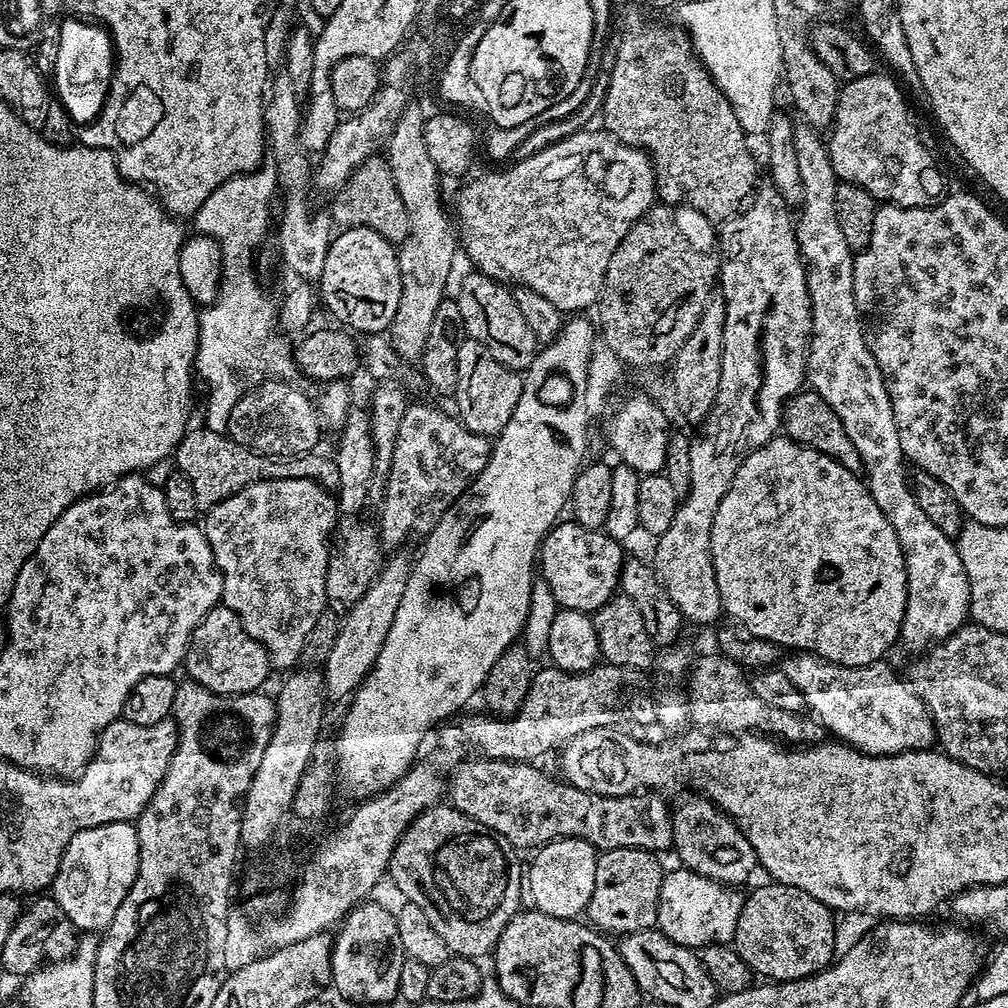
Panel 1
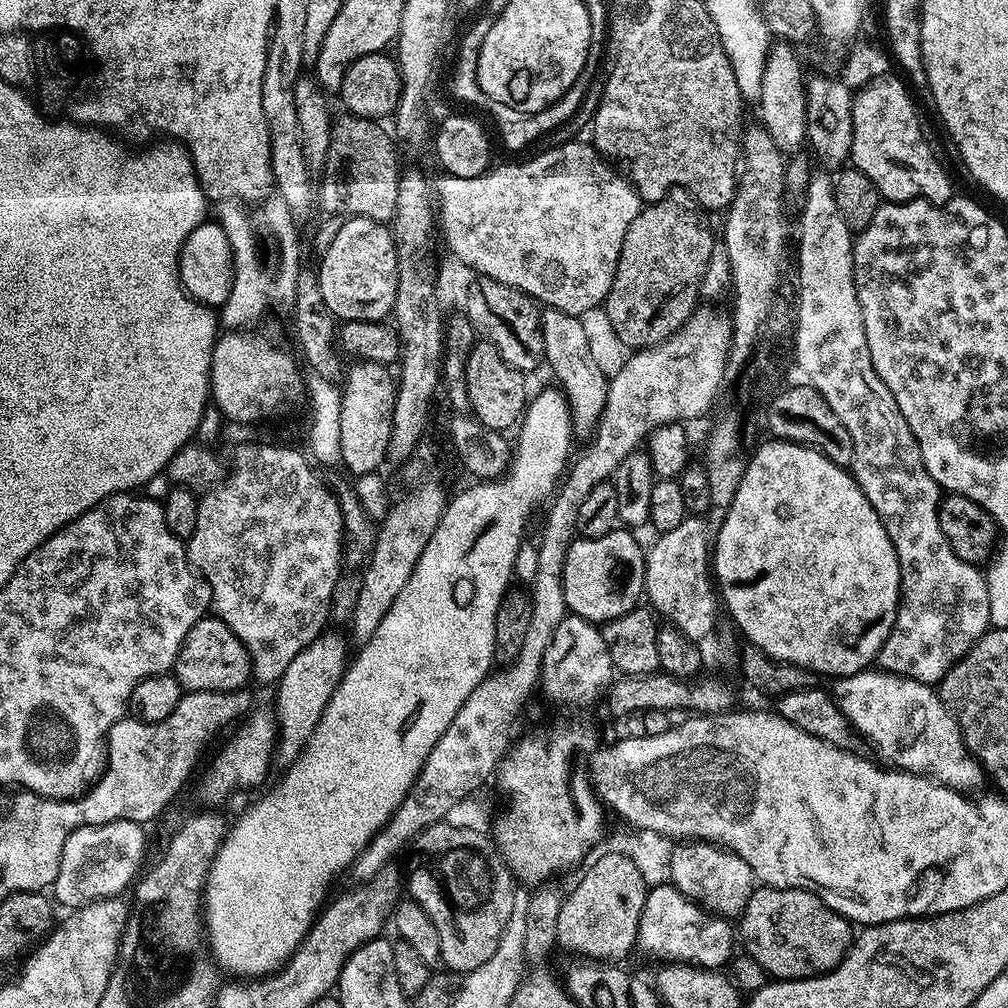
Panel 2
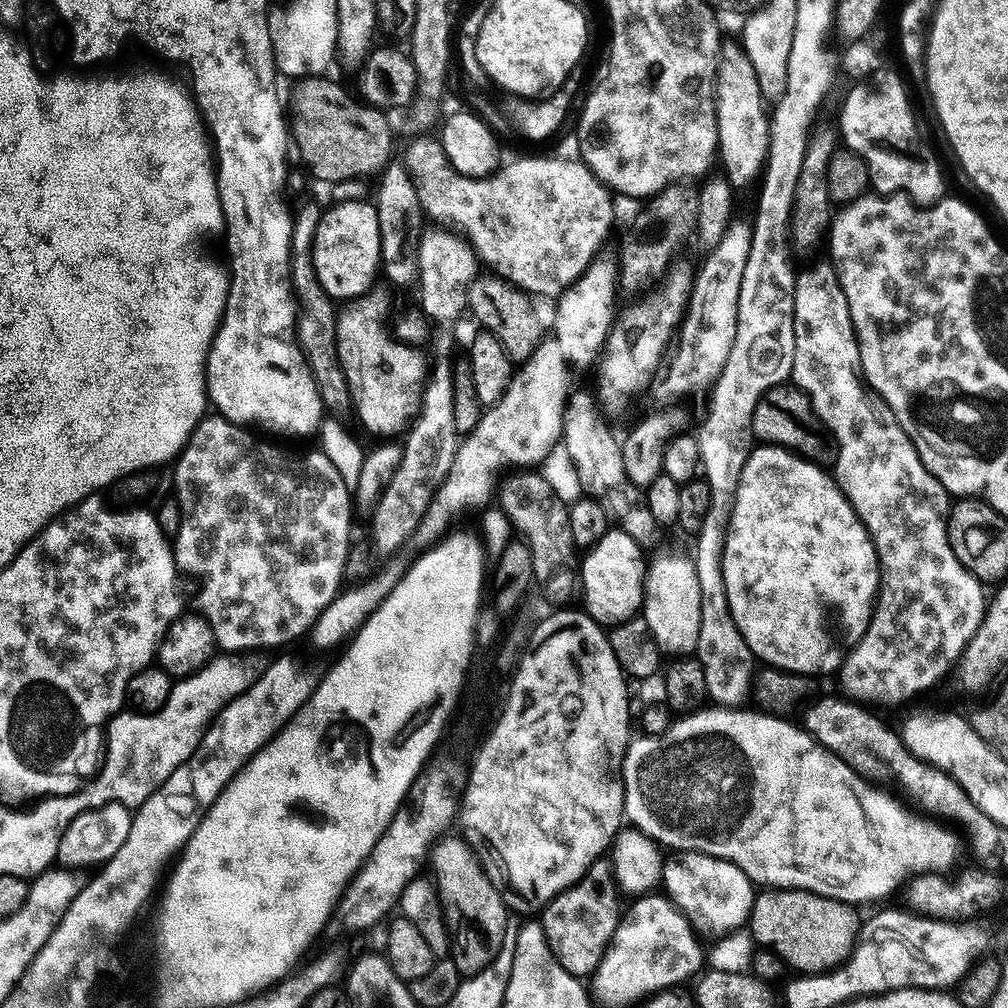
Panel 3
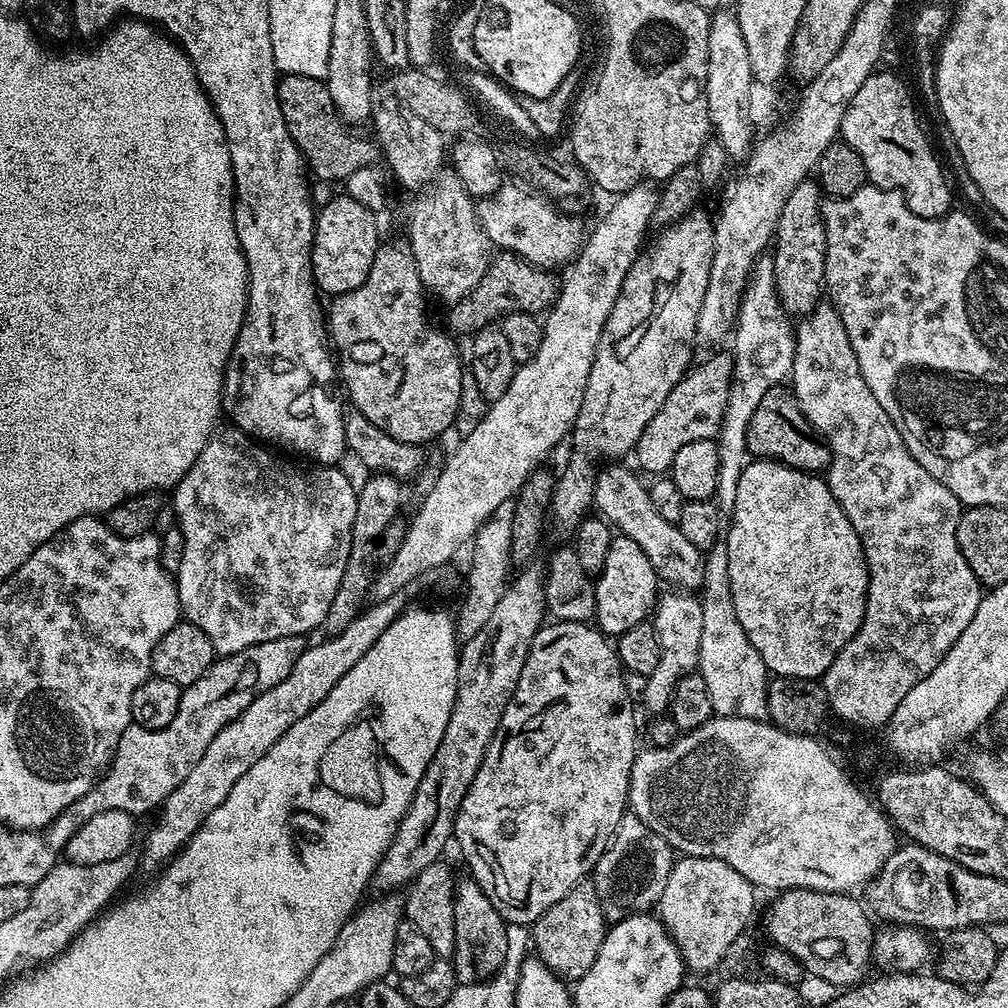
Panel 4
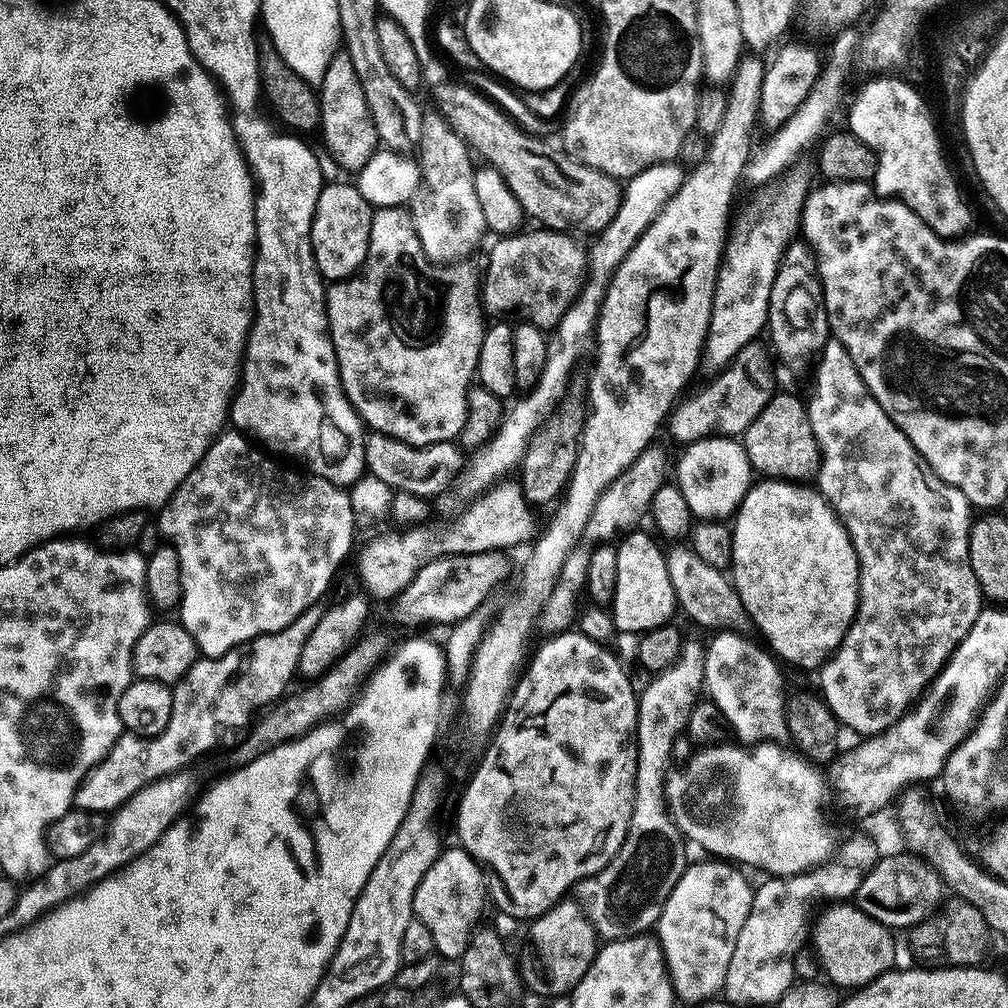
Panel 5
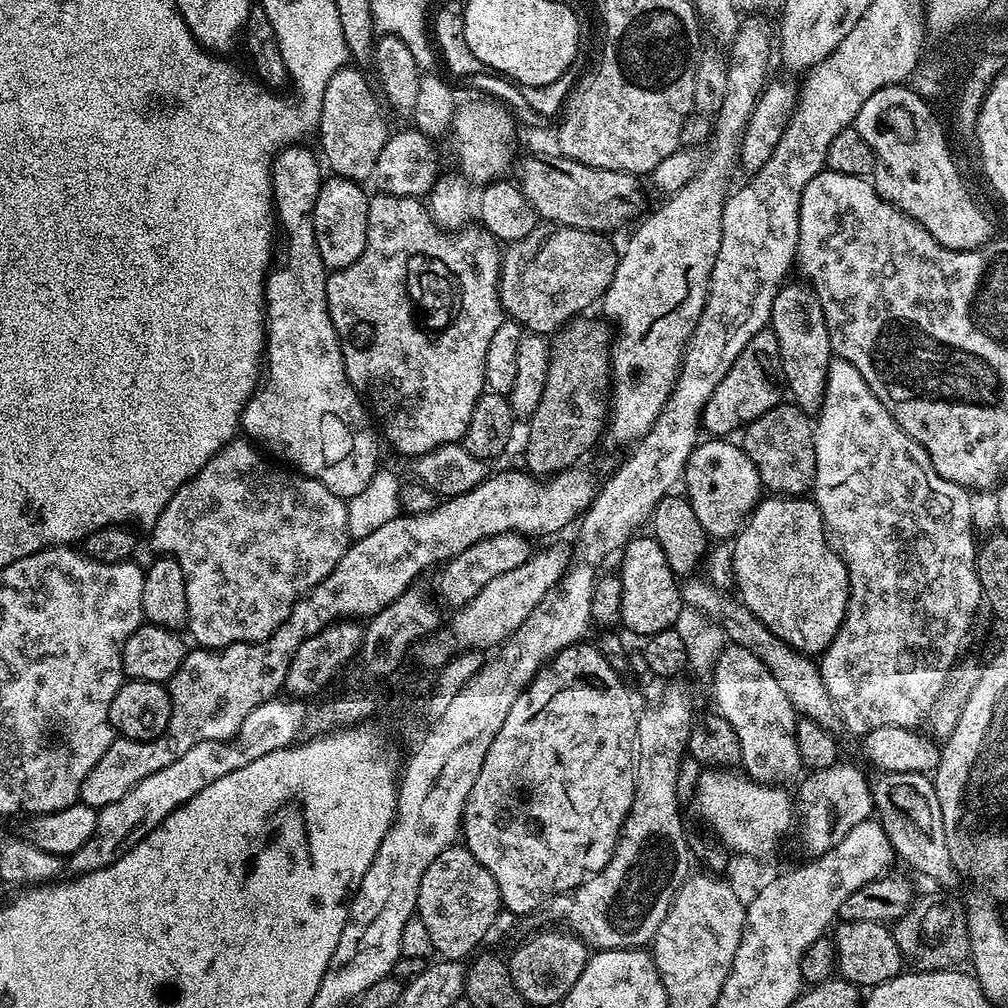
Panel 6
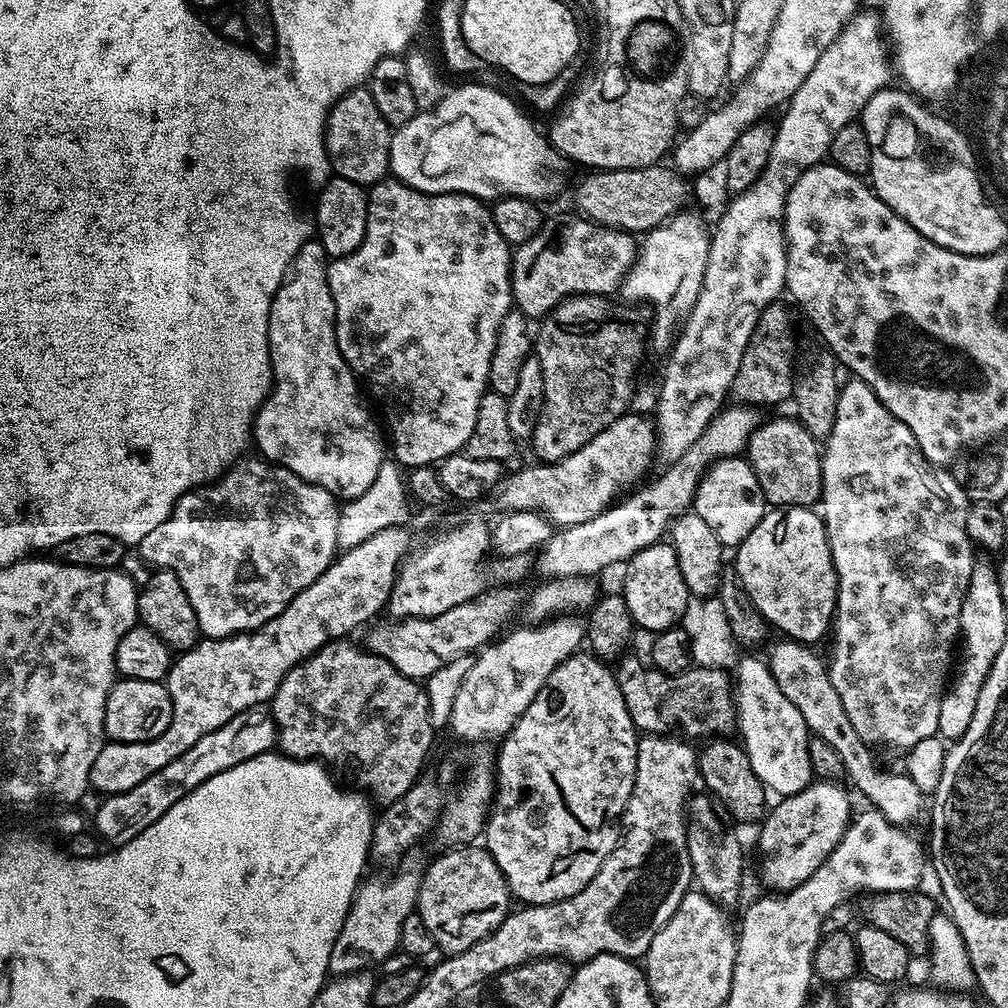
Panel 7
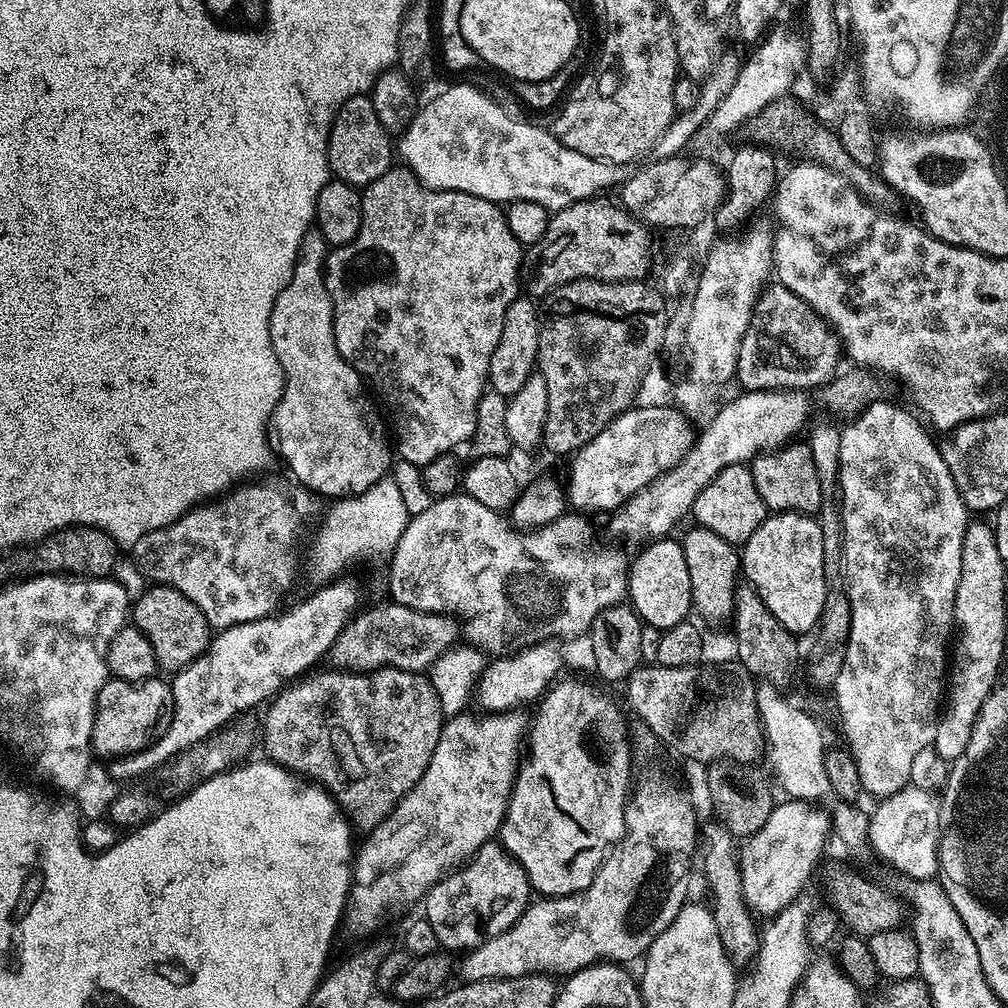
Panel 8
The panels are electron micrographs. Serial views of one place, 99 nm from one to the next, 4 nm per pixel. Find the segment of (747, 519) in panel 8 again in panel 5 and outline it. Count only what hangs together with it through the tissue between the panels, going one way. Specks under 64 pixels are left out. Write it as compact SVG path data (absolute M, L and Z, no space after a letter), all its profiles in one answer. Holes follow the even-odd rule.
M707 436L687 445L681 452L684 453L676 464L674 483L682 490L682 498L686 498L686 506L690 506L693 517L697 521L727 521L754 483L752 463L743 443L730 436Z

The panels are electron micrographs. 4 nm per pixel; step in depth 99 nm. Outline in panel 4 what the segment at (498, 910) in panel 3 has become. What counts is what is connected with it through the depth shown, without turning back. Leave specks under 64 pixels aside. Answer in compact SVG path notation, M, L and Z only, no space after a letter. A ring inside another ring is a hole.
M461 879L454 898L454 954L450 958L457 981L460 984L479 984L494 976L506 958L509 939L509 925L498 914L488 893L480 889L475 880Z

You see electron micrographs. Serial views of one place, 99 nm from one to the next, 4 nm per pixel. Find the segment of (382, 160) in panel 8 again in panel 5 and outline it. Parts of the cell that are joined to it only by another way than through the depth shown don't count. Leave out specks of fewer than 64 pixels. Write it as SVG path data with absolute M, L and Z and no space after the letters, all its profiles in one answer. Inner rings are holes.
M338 50L330 58L330 66L326 66L322 82L318 85L320 97L320 126L319 131L324 132L324 142L328 152L351 174L356 174L360 168L366 166L378 149L376 127L374 118L370 118L370 106L366 106L366 94L362 94L362 82L358 82L358 73L354 70L354 62L345 50Z

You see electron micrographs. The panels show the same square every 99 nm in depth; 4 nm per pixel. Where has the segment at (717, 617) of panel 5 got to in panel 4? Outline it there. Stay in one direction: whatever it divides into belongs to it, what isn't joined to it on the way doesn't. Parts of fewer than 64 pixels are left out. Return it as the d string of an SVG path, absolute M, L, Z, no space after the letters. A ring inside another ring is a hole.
M612 462L599 469L596 477L596 490L593 496L594 508L603 519L612 525L613 529L621 536L628 536L638 546L642 546L642 554L650 558L650 566L654 566L657 577L664 580L668 586L675 586L680 590L700 590L704 586L704 561L705 557L683 536L679 524L666 522L658 510L654 510L654 502L650 502L650 494L646 484L643 484L628 468L623 468L623 463Z

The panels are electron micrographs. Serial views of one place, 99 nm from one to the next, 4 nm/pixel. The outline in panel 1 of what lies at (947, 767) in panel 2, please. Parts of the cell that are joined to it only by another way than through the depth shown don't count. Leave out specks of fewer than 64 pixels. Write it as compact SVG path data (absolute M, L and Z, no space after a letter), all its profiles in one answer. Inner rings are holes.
M792 654L783 661L782 670L802 694L807 711L825 729L833 732L837 741L843 742L864 752L868 756L896 756L899 752L919 752L928 750L937 743L936 728L932 725L932 716L924 700L913 692L909 681L900 676L888 665L888 662L867 664L861 668L847 668L841 664L831 664L811 654Z

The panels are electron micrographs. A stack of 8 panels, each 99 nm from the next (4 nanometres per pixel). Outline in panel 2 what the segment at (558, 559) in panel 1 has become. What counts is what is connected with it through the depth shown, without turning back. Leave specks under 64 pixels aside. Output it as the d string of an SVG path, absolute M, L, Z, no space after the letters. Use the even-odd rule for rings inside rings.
M616 528L613 532L601 531L599 536L573 539L564 550L564 573L562 578L562 590L566 598L568 612L573 616L580 616L584 620L590 620L593 624L600 626L605 622L613 620L615 616L621 616L629 608L641 599L644 586L644 558L642 544L635 540L628 532Z

